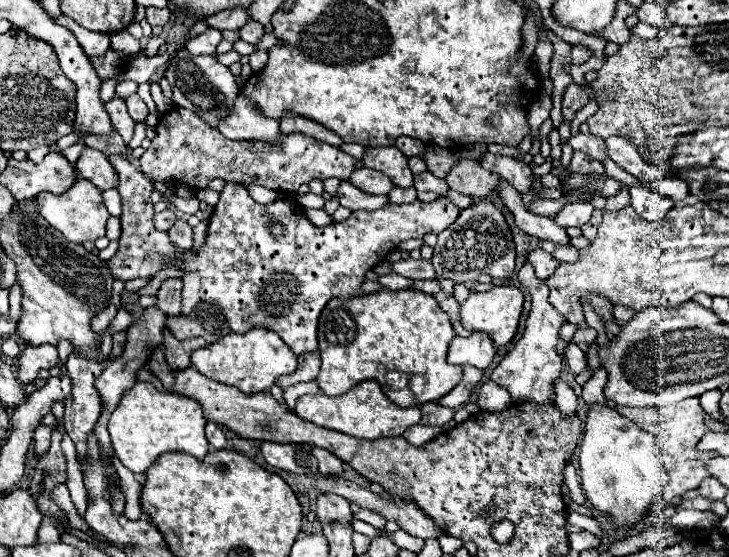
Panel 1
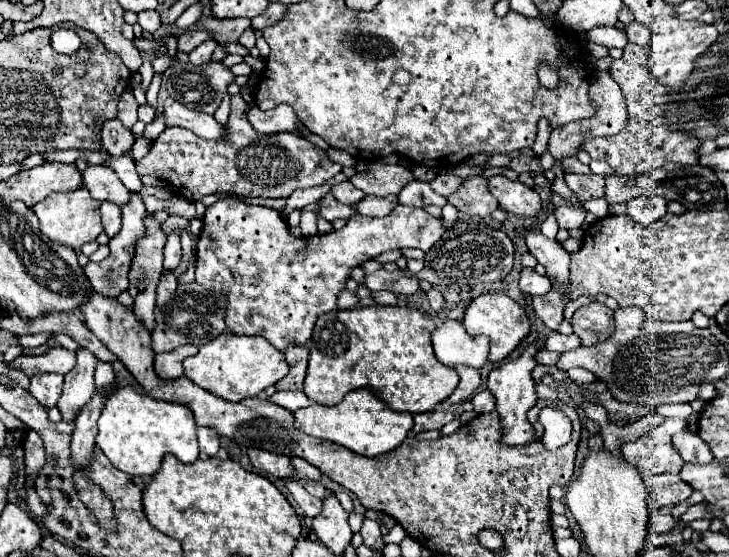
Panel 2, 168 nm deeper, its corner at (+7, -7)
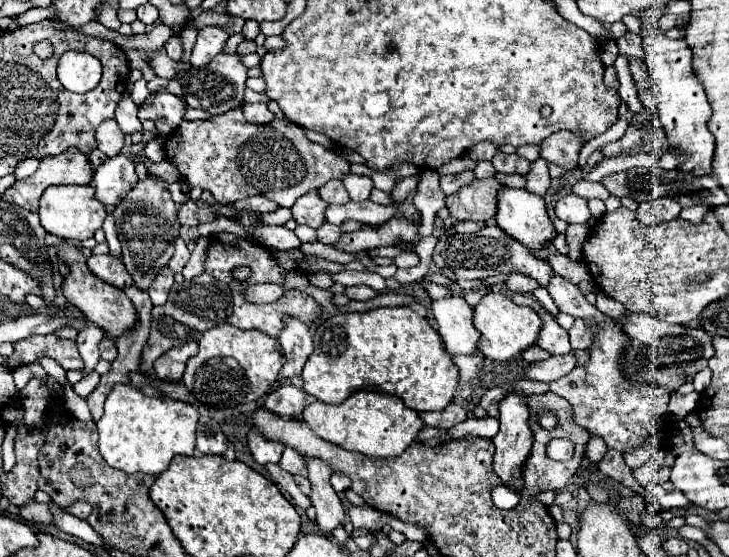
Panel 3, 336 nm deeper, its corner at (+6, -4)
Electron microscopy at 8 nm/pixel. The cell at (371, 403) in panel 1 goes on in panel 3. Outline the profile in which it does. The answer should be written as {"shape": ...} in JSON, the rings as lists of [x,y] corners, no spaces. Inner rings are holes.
{"shape":[[[355,391],[341,405],[313,401],[303,409],[303,419],[321,439],[335,443],[347,451],[359,451],[367,457],[401,455],[411,445],[411,441],[415,441],[417,431],[423,427],[417,411],[405,407],[399,397],[381,391]]]}

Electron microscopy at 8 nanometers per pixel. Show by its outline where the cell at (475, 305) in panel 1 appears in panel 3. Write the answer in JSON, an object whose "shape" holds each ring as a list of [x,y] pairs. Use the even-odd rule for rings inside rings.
{"shape":[[[497,291],[485,293],[473,311],[475,311],[473,313],[473,325],[481,333],[481,341],[479,341],[477,349],[487,359],[509,361],[537,341],[537,335],[541,329],[541,319],[537,317],[537,313],[529,307],[515,305],[511,301],[511,297],[507,297],[503,293],[497,293]]]}

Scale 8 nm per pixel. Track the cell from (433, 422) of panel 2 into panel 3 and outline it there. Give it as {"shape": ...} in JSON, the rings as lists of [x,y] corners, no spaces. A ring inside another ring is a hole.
{"shape":[[[449,403],[443,411],[437,411],[437,413],[421,413],[421,419],[429,427],[449,429],[449,427],[455,427],[457,423],[461,423],[461,421],[467,419],[467,409],[463,409],[461,405]]]}

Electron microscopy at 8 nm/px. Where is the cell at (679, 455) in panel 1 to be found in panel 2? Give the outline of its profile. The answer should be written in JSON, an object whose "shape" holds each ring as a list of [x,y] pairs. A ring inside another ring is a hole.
{"shape":[[[666,418],[666,422],[662,426],[654,428],[652,432],[648,432],[646,436],[642,436],[640,440],[622,444],[622,454],[628,460],[632,460],[632,464],[644,474],[646,482],[650,484],[654,500],[662,508],[676,506],[676,504],[684,502],[686,498],[690,498],[690,494],[692,494],[692,488],[688,488],[688,484],[684,484],[680,480],[680,476],[678,476],[680,468],[684,466],[684,460],[680,458],[680,454],[672,446],[672,436],[676,432],[682,432],[682,430],[686,430],[686,422],[684,420],[680,420],[680,418]]]}

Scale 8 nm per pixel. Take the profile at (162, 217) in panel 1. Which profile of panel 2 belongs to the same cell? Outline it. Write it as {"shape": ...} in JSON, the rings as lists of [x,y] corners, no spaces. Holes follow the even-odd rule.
{"shape":[[[170,216],[162,226],[164,226],[164,232],[170,234],[170,232],[182,232],[182,230],[186,230],[188,224],[190,222],[186,218],[182,218],[182,216]]]}

